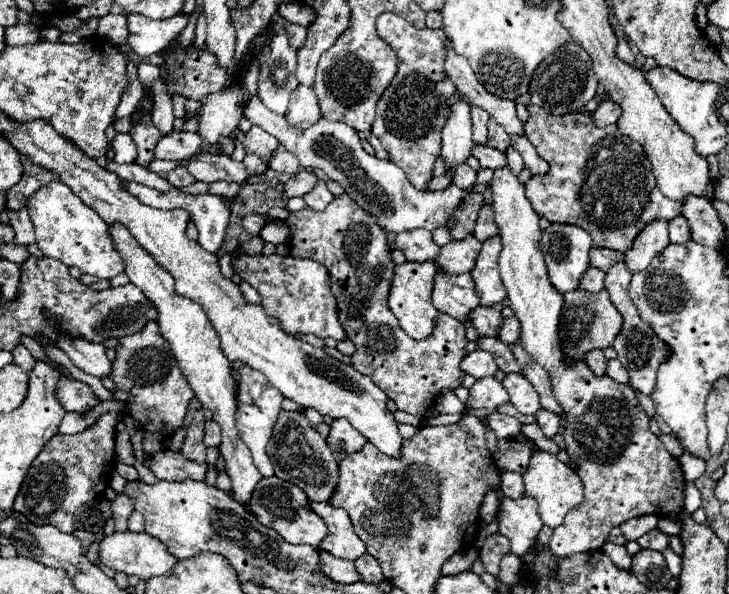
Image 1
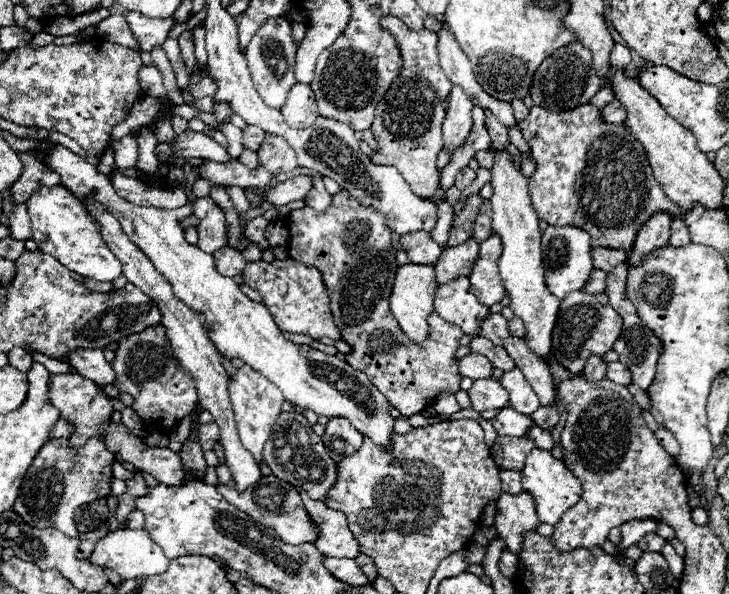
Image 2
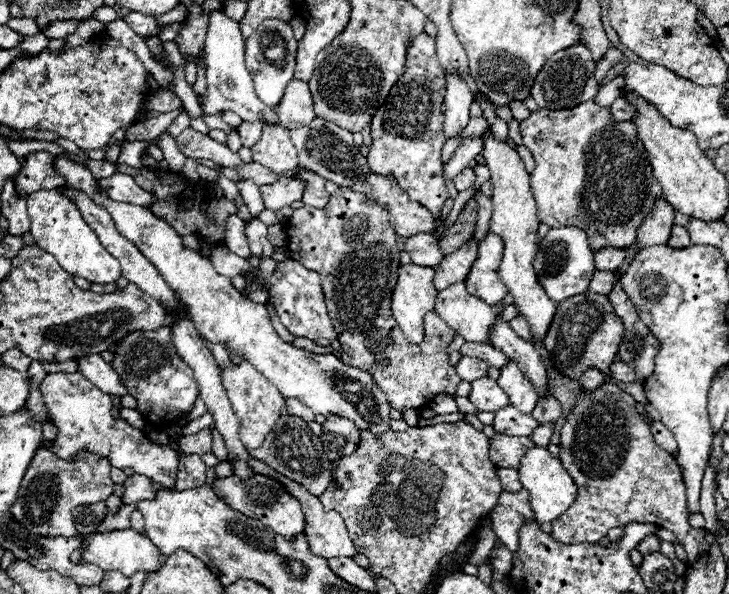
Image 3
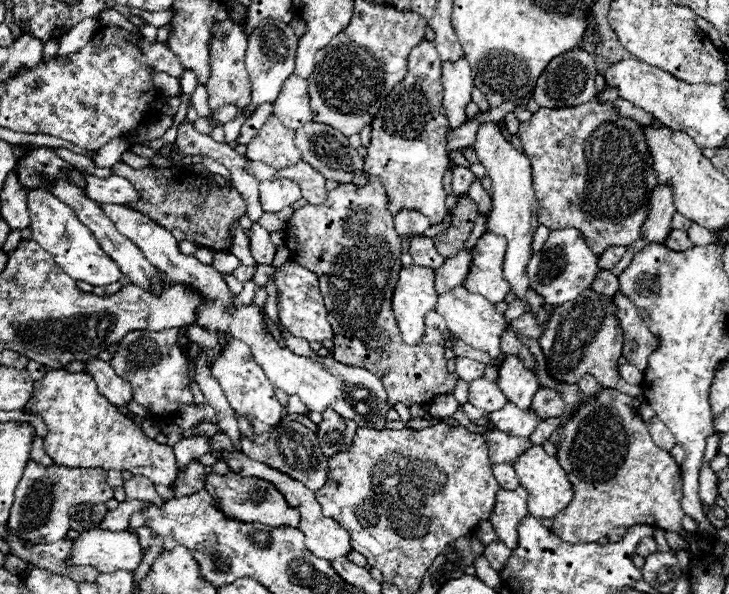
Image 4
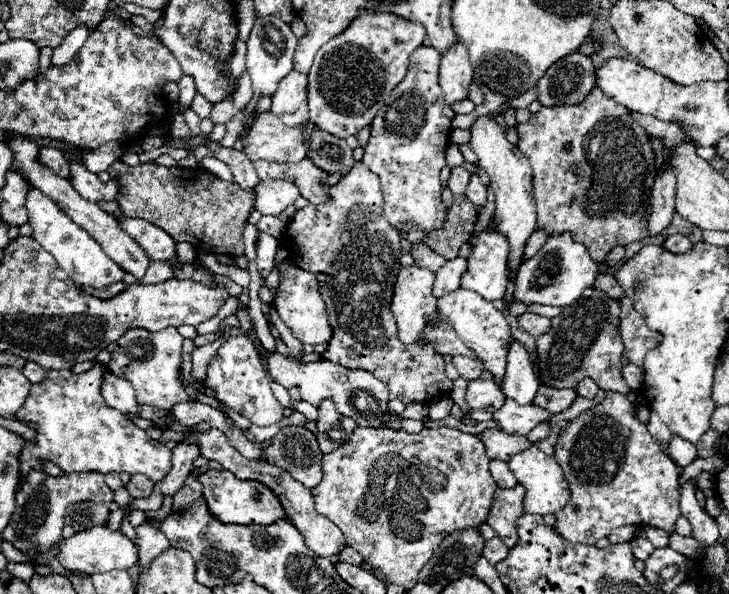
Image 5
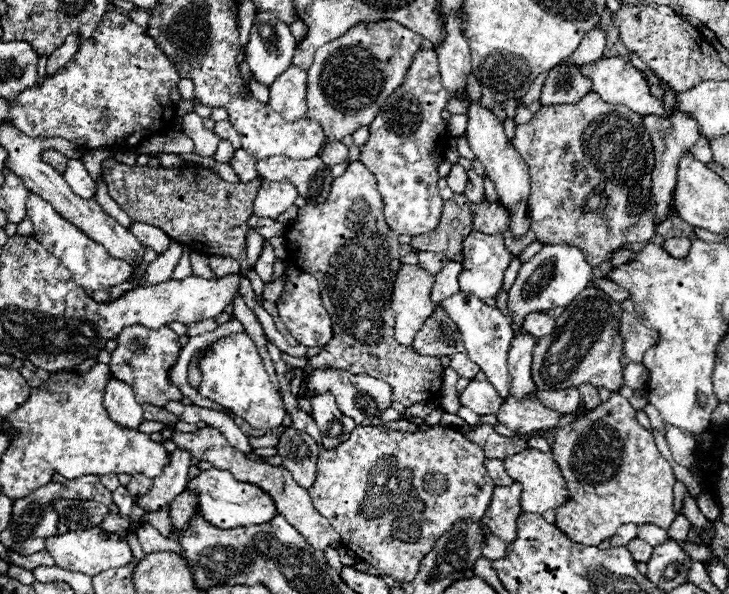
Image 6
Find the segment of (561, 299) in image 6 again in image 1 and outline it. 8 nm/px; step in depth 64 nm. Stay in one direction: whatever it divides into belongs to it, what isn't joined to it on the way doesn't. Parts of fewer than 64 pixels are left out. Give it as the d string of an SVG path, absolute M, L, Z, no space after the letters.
M550 224L544 232L542 232L542 240L540 240L540 250L544 254L546 260L546 268L548 268L548 276L552 286L558 292L570 292L578 288L578 280L580 276L590 268L590 250L592 250L592 238L590 234L574 224Z

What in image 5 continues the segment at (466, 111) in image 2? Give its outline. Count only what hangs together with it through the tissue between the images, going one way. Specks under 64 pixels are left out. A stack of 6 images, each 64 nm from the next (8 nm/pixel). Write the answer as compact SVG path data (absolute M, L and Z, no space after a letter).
M458 42L448 54L440 58L440 86L448 106L460 100L468 100L468 90L472 84L472 66L468 52L462 42Z

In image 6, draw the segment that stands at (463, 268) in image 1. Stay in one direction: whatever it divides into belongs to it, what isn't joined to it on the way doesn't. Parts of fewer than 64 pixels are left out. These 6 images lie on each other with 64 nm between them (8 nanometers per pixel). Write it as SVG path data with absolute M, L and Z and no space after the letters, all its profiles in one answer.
M450 260L448 264L446 264L446 268L442 268L442 272L438 272L434 278L436 278L436 282L434 282L434 286L432 286L432 300L436 302L436 304L440 304L444 298L448 298L448 296L452 296L452 294L456 294L460 288L458 288L458 276L460 276L460 272L462 272L462 262L454 262L454 260Z

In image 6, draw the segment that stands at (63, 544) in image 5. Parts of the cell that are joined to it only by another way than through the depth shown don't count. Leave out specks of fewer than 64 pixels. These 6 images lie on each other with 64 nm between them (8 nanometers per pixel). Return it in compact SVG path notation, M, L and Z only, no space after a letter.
M90 528L84 532L66 532L66 534L58 534L54 538L48 538L46 552L54 558L58 568L64 568L70 572L76 570L76 572L82 572L88 576L94 576L94 574L104 572L108 568L120 568L120 566L134 562L128 542L118 538L118 534L106 534L102 528Z

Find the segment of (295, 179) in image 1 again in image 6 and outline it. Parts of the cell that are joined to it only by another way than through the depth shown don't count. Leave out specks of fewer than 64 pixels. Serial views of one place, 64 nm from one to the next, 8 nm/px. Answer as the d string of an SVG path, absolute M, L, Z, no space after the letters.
M262 182L258 196L254 200L252 212L260 218L276 220L282 212L286 212L294 200L298 198L298 190L290 182Z

